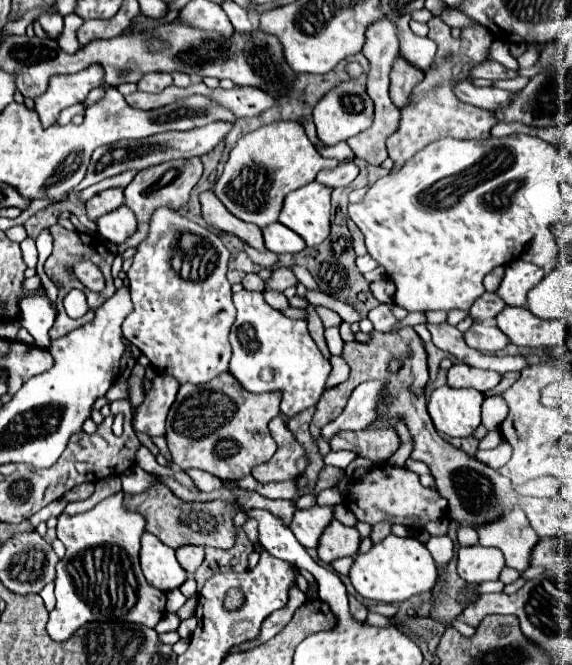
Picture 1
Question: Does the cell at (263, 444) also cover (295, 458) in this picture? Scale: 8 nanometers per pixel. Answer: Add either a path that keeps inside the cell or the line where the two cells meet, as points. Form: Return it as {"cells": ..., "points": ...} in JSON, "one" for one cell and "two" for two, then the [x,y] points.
{"cells":"two","points":[[251,474],[255,467],[269,462],[276,453],[277,444],[272,438],[268,426],[272,418],[280,415]]}

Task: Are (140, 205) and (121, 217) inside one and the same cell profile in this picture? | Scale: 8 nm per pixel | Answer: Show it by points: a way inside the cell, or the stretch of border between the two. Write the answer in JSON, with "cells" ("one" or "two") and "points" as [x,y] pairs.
{"cells":"two","points":[[118,245],[125,245],[125,243],[132,237],[132,234],[135,234],[137,228],[136,217],[133,217],[133,212],[127,206],[123,205]]}

